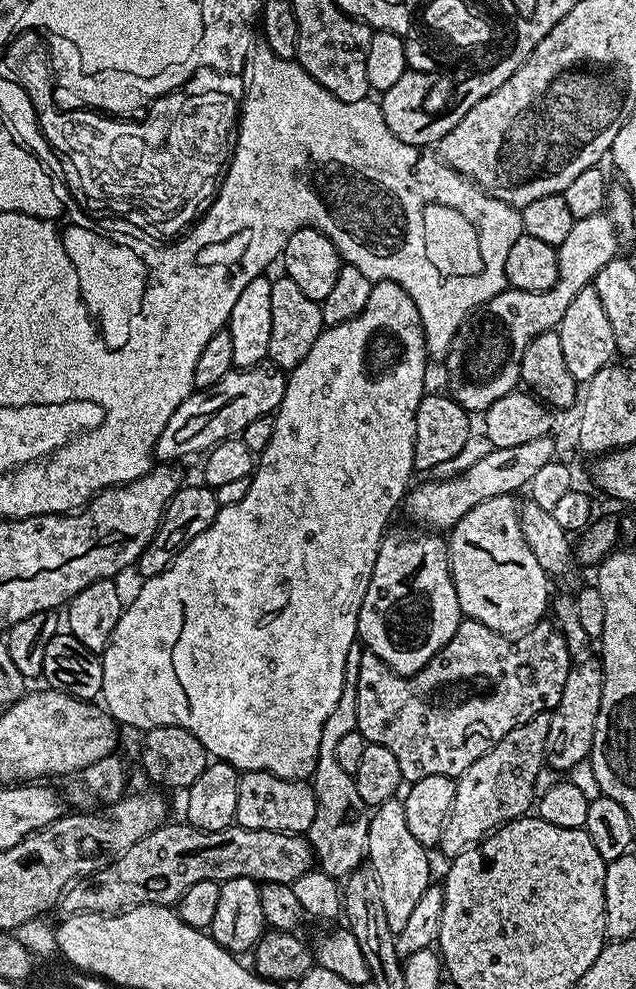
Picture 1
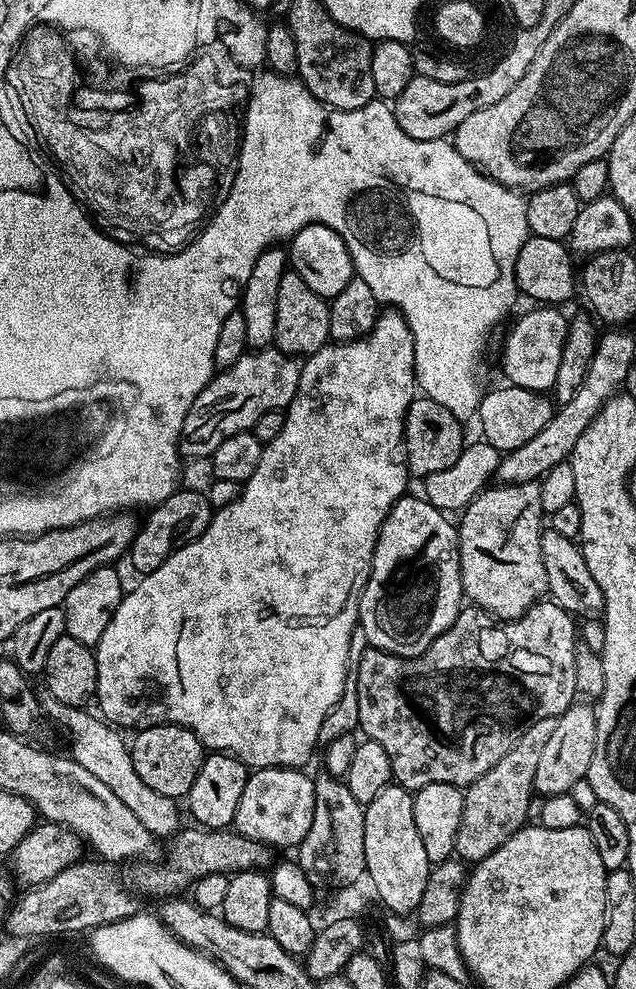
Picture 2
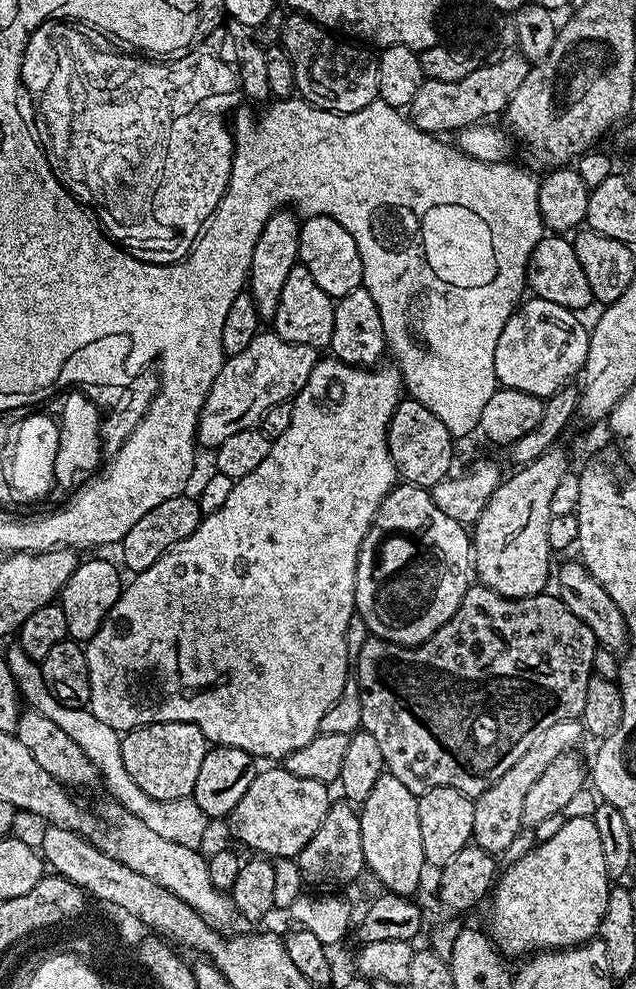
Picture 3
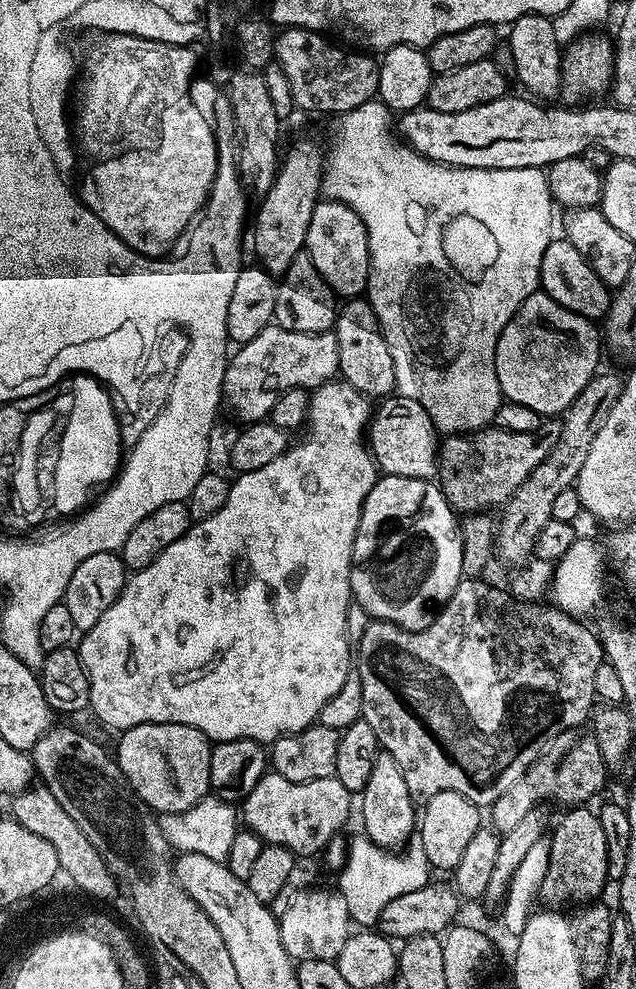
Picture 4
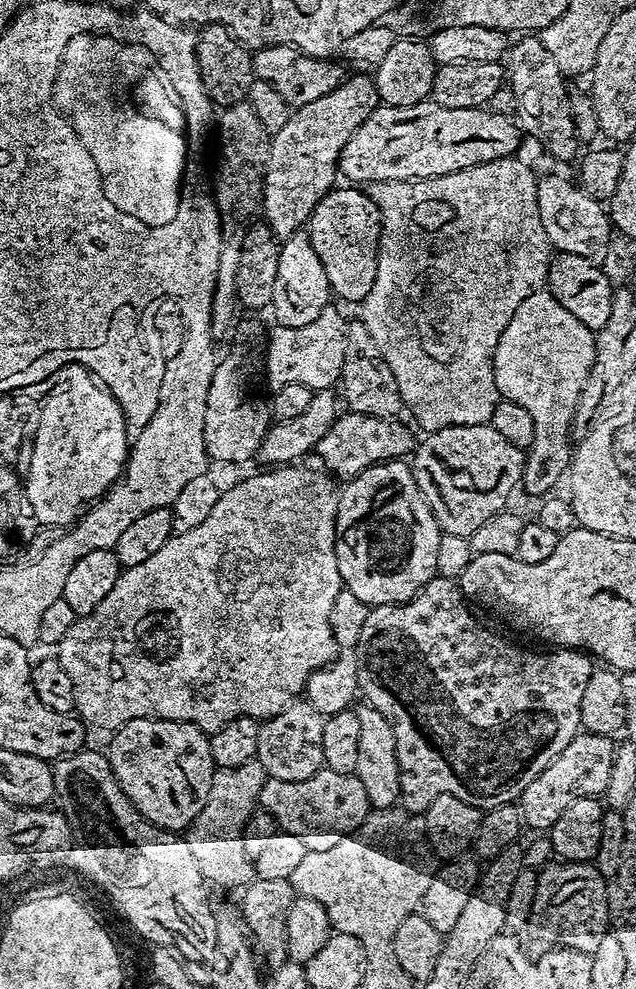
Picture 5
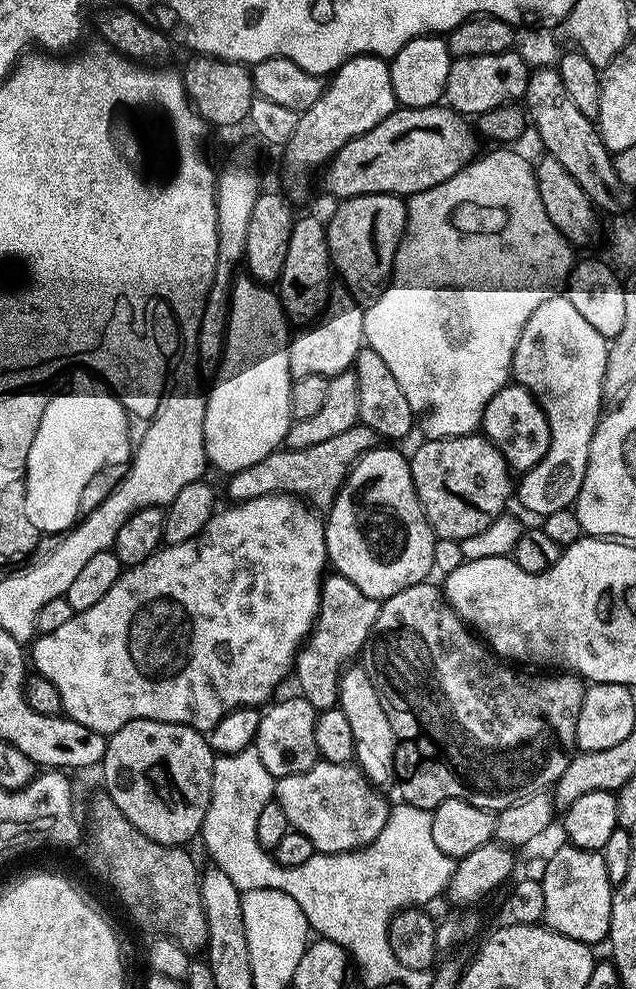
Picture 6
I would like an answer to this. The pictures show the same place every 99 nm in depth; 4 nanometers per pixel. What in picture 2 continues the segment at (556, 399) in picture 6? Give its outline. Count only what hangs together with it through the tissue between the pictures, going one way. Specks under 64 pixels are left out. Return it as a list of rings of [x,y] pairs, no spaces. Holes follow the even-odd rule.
[[[532,306],[525,316],[517,318],[504,340],[504,372],[509,385],[531,392],[547,393],[555,389],[558,362],[562,362],[562,346],[570,323],[569,317],[560,312],[563,311],[556,306]]]

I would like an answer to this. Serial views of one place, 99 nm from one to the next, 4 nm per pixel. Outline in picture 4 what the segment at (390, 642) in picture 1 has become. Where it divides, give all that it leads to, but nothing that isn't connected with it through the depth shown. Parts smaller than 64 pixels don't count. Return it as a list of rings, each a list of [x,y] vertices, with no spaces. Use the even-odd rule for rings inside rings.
[[[381,475],[377,479],[376,485],[366,494],[366,502],[362,506],[362,518],[358,522],[358,530],[354,538],[354,550],[352,551],[352,569],[350,570],[350,582],[352,583],[352,599],[358,605],[361,604],[372,620],[385,620],[391,624],[396,624],[400,628],[405,628],[411,632],[422,630],[430,626],[433,616],[438,609],[447,602],[454,594],[454,590],[459,586],[463,570],[463,534],[461,532],[461,521],[457,513],[444,496],[439,483],[432,480],[419,480],[418,478],[402,478],[401,476]]]

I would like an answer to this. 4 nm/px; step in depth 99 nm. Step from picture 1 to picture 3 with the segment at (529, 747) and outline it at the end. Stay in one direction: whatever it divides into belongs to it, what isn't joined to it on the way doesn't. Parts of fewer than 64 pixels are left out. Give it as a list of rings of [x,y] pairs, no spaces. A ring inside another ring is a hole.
[[[579,719],[554,722],[554,726],[542,733],[534,742],[534,746],[530,746],[530,750],[526,750],[526,754],[522,754],[522,758],[518,758],[518,762],[514,762],[514,766],[510,766],[510,770],[506,770],[502,778],[498,778],[498,782],[494,782],[484,793],[473,799],[472,844],[475,847],[493,854],[501,854],[500,852],[506,851],[515,842],[516,835],[522,832],[522,806],[530,786],[536,783],[539,775],[556,758],[573,747],[571,744],[579,736],[582,736],[582,724]]]

